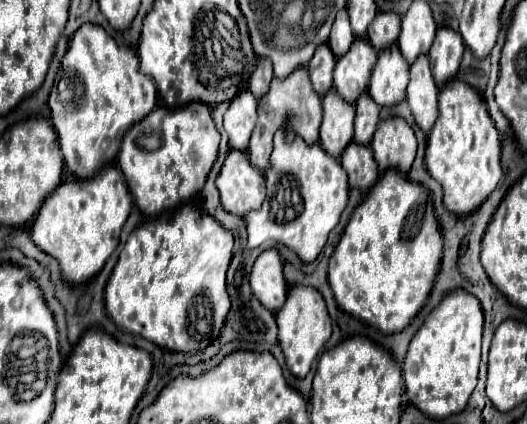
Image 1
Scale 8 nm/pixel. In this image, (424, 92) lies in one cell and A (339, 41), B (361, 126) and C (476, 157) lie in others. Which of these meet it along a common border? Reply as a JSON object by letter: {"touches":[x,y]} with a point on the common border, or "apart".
{"A":"apart","B":"apart","C":{"touches":[437,111]}}

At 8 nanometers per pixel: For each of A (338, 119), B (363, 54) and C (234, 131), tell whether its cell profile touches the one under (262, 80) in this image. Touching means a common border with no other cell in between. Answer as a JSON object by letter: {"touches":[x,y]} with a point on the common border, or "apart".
{"A":"apart","B":"apart","C":{"touches":[252,93]}}

